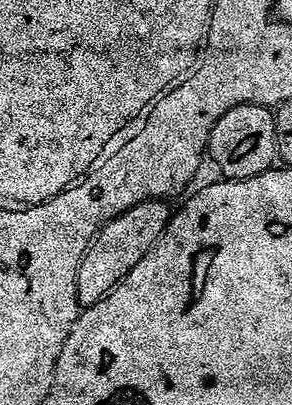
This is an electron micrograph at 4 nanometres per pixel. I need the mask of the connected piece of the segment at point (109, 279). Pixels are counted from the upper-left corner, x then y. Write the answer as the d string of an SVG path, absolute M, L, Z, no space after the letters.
M159 201L159 209L155 211L139 211L134 207L129 209L129 213L121 213L121 217L96 235L95 242L87 248L79 267L77 297L80 308L92 307L107 298L108 293L142 261L145 253L153 249L155 242L165 233L172 214L172 208L163 201Z

